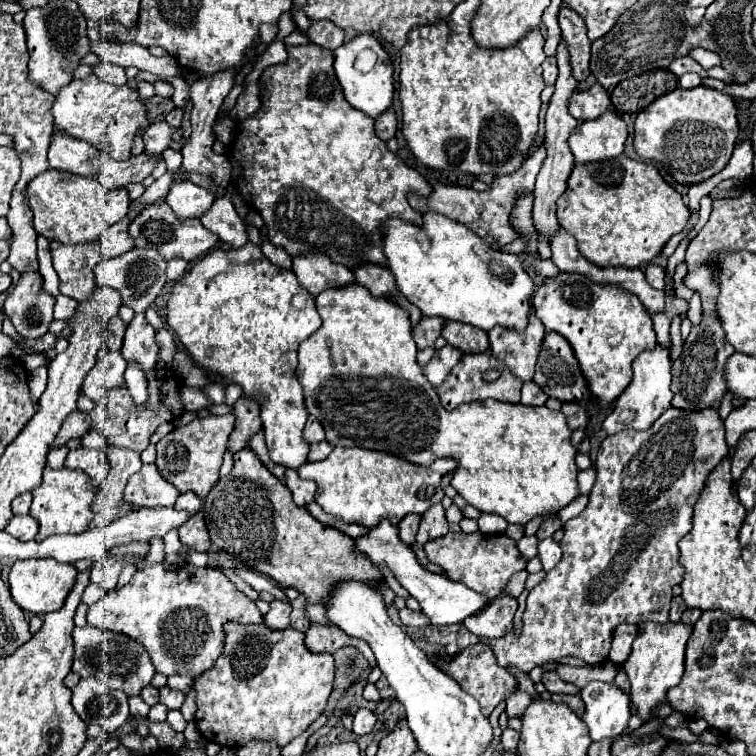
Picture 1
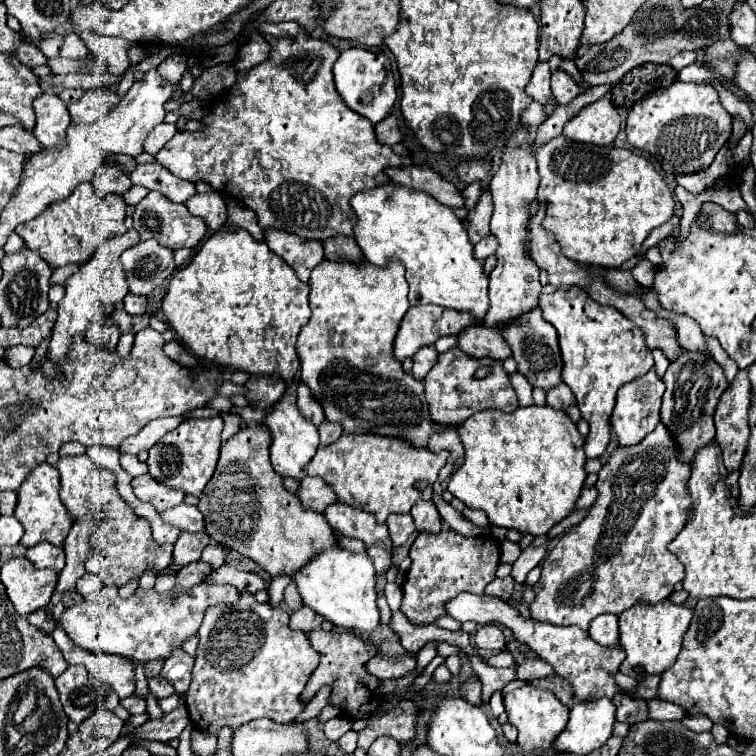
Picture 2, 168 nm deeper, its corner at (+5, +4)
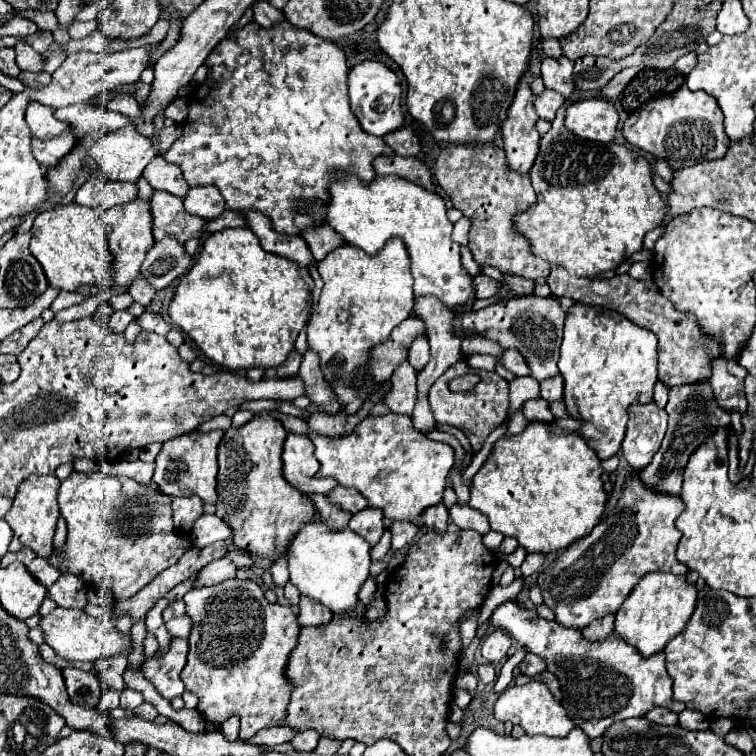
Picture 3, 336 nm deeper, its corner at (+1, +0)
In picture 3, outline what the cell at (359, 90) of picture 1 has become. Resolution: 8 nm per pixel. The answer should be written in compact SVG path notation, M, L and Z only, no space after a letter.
M363 61L355 65L349 73L349 97L351 109L365 133L383 137L387 133L393 133L397 127L403 127L405 117L401 111L401 83L387 65L379 61Z

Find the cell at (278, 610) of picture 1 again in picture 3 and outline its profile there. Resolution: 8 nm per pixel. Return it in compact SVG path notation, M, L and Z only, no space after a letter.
M279 557L277 561L271 561L271 575L275 585L283 587L289 581L289 571L287 571L287 557Z

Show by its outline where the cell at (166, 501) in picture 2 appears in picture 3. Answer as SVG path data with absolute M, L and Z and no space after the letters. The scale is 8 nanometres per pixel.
M175 497L171 505L173 505L175 527L185 533L191 533L193 521L197 521L197 517L201 517L205 513L203 511L205 503L199 497Z

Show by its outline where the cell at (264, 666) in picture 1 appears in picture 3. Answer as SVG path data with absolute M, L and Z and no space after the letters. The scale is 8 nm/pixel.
M227 579L227 581L221 581L217 585L211 585L211 587L197 587L197 589L191 589L183 601L187 603L187 617L193 621L193 627L191 627L191 635L189 635L189 655L187 655L187 665L185 669L181 671L181 681L185 683L185 689L195 693L201 703L199 703L199 713L203 715L205 721L211 721L211 723L223 723L229 715L237 713L241 717L241 731L239 731L239 737L241 739L249 739L253 737L259 729L263 727L269 727L269 725L277 725L283 717L285 717L285 707L289 703L289 689L291 689L291 683L285 679L285 665L287 665L287 659L289 659L289 653L293 651L293 647L297 645L297 633L299 633L299 623L297 623L297 615L293 613L293 609L289 609L287 605L273 605L265 599L263 595L263 589L251 581L251 579Z

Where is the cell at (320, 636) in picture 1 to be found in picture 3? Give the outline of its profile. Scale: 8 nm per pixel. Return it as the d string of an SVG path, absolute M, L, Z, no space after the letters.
M301 597L299 601L299 625L323 625L333 619L333 613L319 605L319 601L309 601L309 597Z

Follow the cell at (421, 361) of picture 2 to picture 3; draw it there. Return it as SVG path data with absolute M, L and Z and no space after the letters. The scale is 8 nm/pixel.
M417 335L417 339L413 339L413 343L409 347L407 361L415 369L423 369L429 363L429 341L427 341L425 335Z

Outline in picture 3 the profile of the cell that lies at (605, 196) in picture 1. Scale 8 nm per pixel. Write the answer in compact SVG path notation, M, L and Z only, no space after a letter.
M565 109L557 111L551 129L541 137L537 159L529 171L537 203L513 217L513 231L523 235L531 251L547 263L561 265L579 277L615 269L641 249L647 231L661 225L667 203L655 189L645 157L615 143L593 143L565 129Z

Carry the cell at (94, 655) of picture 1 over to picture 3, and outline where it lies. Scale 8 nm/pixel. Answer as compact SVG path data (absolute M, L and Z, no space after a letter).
M125 689L121 693L121 709L129 709L131 711L131 709L135 709L141 703L143 703L143 695L141 693L137 693L133 689Z

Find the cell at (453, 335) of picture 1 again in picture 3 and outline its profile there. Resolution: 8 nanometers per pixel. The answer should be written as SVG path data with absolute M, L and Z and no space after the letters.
M507 349L503 355L503 365L513 373L513 375L529 375L529 367L525 363L525 357L517 349Z

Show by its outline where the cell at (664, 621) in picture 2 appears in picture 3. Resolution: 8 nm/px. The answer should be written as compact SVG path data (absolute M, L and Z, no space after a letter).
M649 573L645 575L623 601L621 609L615 613L615 631L629 643L633 643L643 657L651 657L665 649L665 645L683 631L685 623L693 615L697 589L687 583L687 577L677 577L669 573Z

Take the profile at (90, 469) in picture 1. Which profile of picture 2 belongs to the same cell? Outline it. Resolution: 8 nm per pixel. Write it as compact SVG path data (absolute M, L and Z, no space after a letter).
M89 453L83 455L63 455L57 463L61 475L61 499L69 513L79 519L93 513L105 513L105 523L97 527L91 543L93 555L87 559L87 571L97 575L105 585L125 585L131 577L141 577L149 567L161 571L173 561L173 544L155 545L151 537L151 527L147 521L137 517L133 509L119 497L115 487L115 475L97 465Z

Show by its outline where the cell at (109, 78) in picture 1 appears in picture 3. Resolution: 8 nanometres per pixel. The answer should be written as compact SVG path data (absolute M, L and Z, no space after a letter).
M23 39L17 41L15 53L17 53L17 65L21 71L33 71L33 73L43 71L45 63L41 61L41 55L31 45L27 45Z

